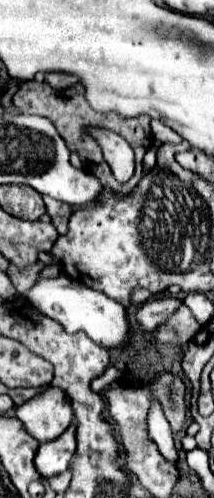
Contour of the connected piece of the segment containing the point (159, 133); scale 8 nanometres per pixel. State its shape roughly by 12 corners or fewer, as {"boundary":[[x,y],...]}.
{"boundary":[[152,120],[152,134],[160,142],[182,142],[164,122]]}

